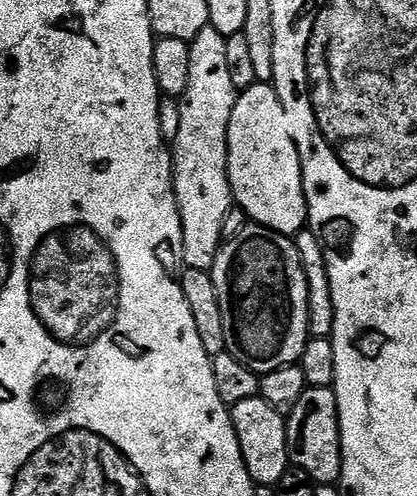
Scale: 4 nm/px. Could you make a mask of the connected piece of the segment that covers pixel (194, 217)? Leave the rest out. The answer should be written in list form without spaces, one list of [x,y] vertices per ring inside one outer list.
[[[205,26],[190,43],[190,75],[188,88],[182,93],[178,106],[178,131],[172,138],[174,160],[174,195],[178,197],[178,211],[182,217],[182,257],[181,261],[192,270],[213,271],[218,247],[222,245],[221,229],[232,205],[230,177],[226,171],[228,156],[228,124],[232,120],[232,108],[240,91],[232,84],[228,72],[228,48],[226,37],[216,28]]]

